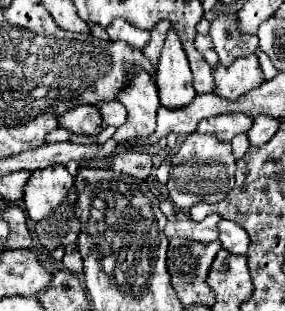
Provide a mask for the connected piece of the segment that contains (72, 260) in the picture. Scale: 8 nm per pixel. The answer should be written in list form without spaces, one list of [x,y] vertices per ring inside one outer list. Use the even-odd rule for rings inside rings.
[[[75,250],[72,254],[64,255],[62,263],[72,273],[83,273],[83,260],[79,252]]]

